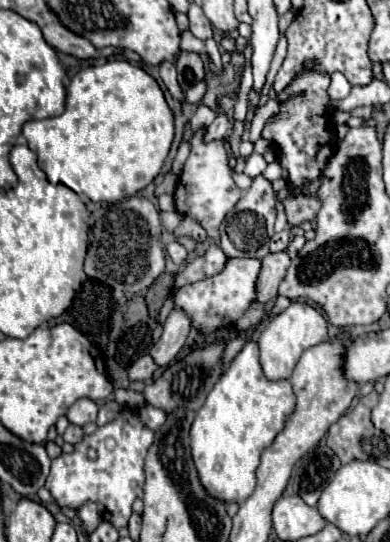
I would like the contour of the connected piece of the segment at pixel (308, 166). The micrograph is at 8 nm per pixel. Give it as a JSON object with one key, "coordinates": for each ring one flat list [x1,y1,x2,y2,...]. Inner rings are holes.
{"coordinates":[[305,71,293,79,293,83,279,93,279,99,289,99,285,105,281,105,281,111,267,121,263,129,263,137,273,141,279,153,279,161,289,173,289,183,291,185,301,185,305,179,311,179,311,185,303,191,303,195,297,195,297,199,287,199,283,201,285,211,287,211,287,221,289,225,297,227,301,221,311,221,315,219,321,201,313,195,319,189,319,181,323,175,323,169,327,167,329,159,335,153,335,137,329,127,329,75,319,73,319,71]]}

